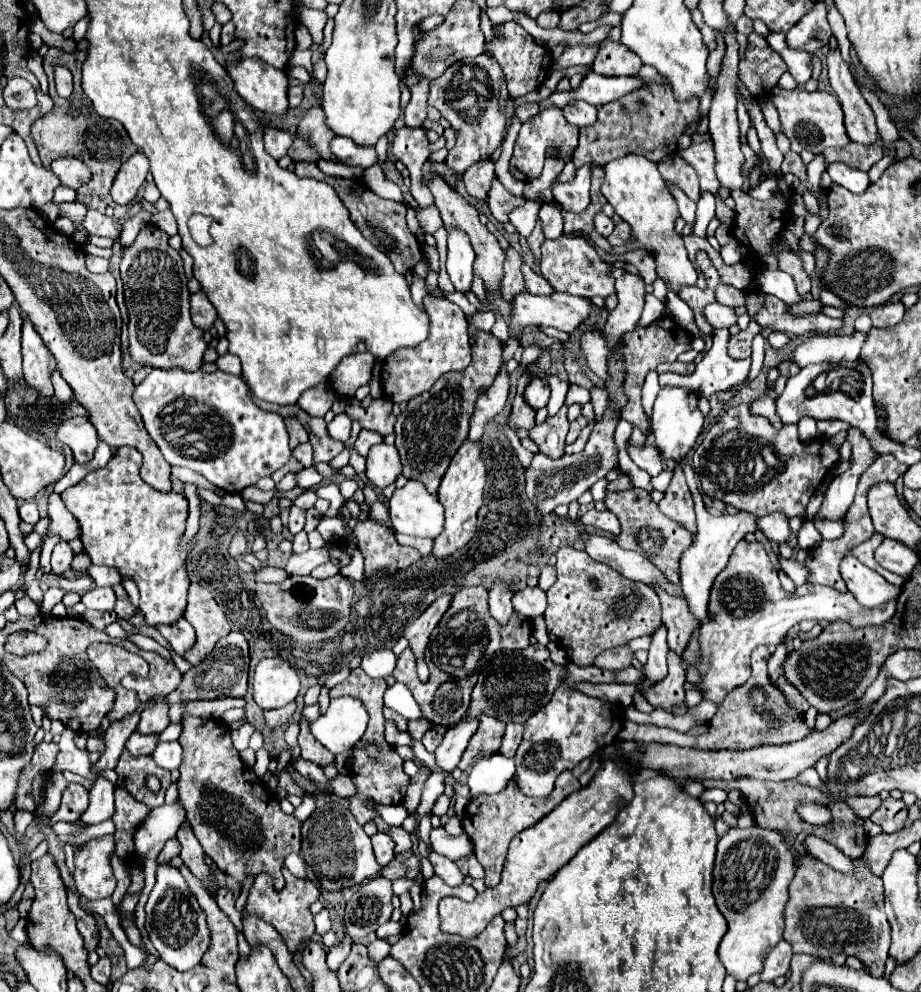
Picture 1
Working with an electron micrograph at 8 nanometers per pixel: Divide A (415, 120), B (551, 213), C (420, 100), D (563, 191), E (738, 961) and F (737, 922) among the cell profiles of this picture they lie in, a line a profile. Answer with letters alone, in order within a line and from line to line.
A C
B
D
E F

